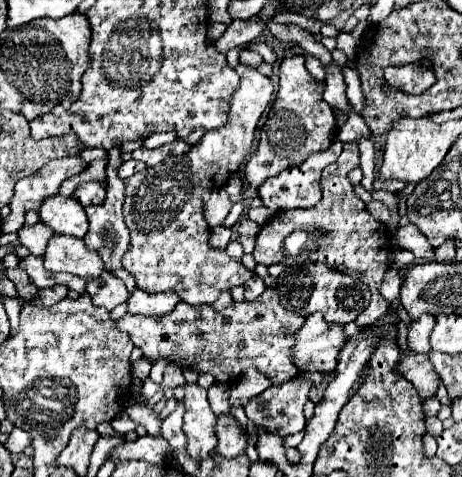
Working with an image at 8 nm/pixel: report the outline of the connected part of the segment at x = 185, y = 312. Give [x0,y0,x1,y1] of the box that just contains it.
[115,287,307,385]

